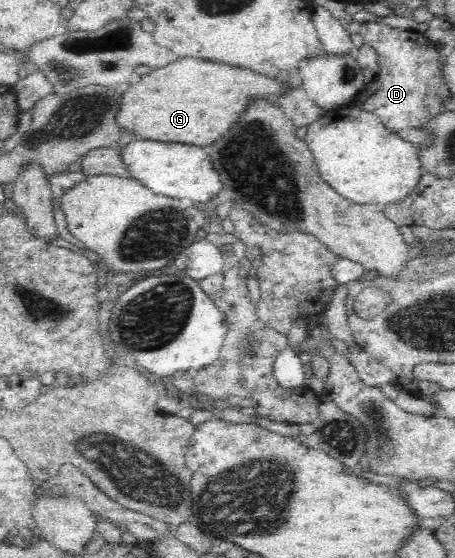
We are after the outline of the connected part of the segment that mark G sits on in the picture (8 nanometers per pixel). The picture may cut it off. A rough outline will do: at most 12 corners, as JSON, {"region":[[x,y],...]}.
{"region":[[180,57],[122,94],[116,123],[206,148],[252,96],[252,70]]}

